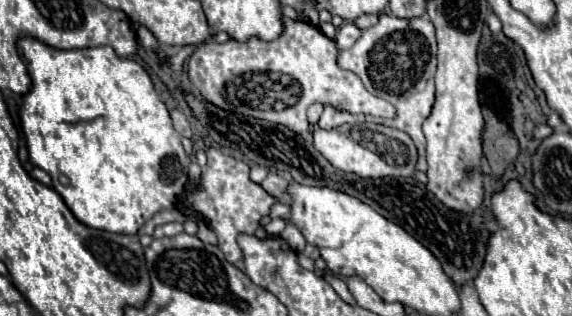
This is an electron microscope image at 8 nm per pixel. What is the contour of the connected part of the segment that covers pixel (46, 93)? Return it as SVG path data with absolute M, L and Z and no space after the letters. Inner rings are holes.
M21 36L17 48L31 76L31 90L19 106L29 158L35 166L51 174L53 188L75 218L91 228L135 234L153 214L171 208L187 182L189 158L143 66L131 58L119 58L111 46L59 50L37 38Z

